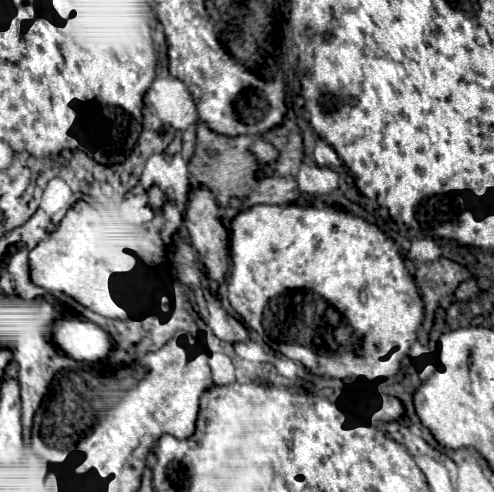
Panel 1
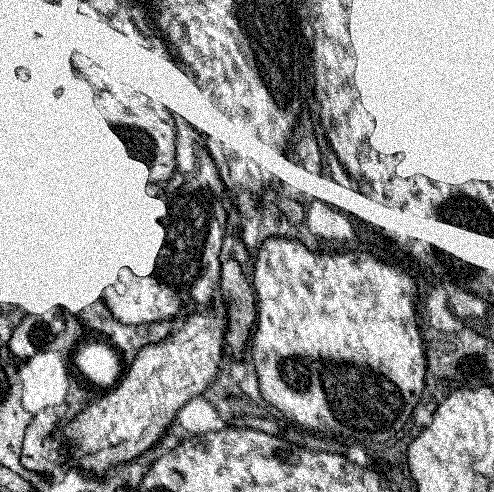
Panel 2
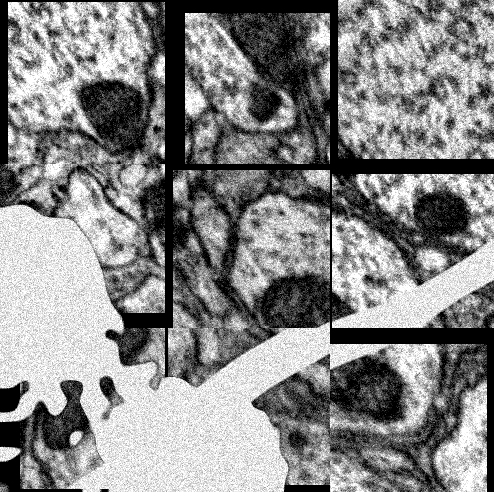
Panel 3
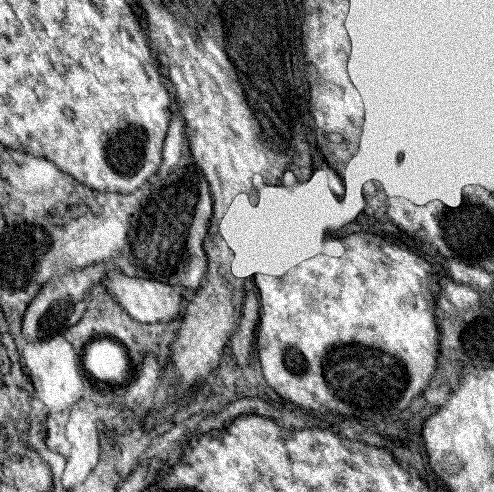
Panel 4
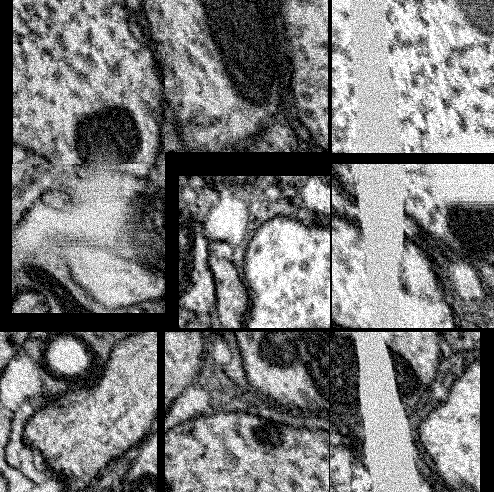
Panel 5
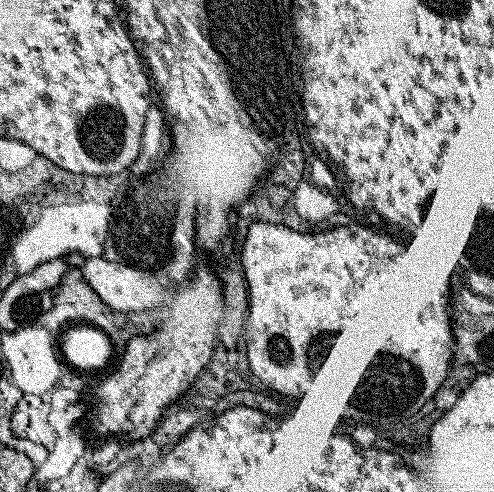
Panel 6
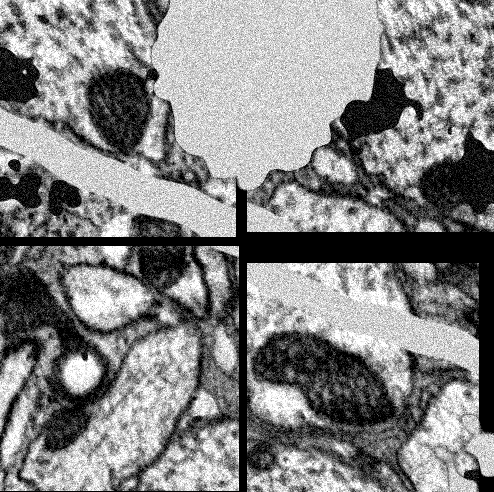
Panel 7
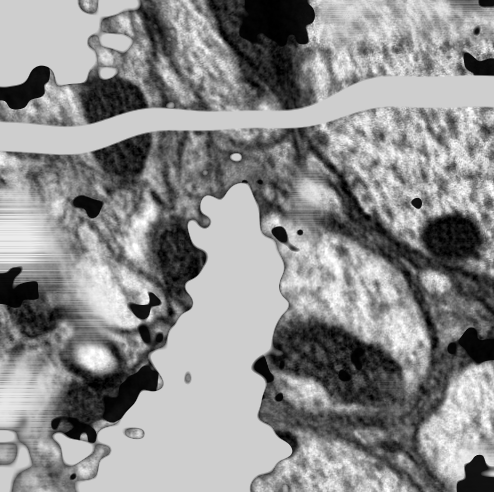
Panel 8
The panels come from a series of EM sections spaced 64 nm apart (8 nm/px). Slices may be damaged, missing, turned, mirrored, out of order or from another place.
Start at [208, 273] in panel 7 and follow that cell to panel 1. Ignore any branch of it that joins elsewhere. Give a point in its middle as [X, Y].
[207, 235]

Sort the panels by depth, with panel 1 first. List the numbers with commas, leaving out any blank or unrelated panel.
1, 3, 8, 7, 5, 2, 6, 4

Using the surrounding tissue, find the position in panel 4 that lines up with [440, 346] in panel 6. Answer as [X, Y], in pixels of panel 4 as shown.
[424, 336]

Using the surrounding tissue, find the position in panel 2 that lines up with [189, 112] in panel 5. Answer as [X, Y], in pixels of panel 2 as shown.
[220, 103]

